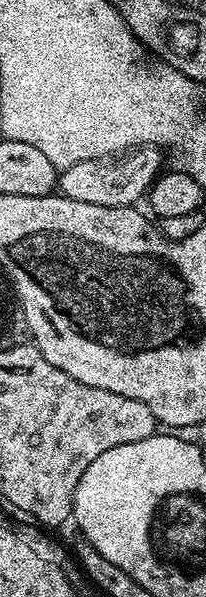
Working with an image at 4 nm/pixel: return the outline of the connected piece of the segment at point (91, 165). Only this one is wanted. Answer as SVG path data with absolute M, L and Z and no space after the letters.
M152 145L134 147L120 155L96 157L60 170L59 193L79 203L95 203L99 207L119 207L138 204L137 200L148 194L149 188L162 172L160 148Z

